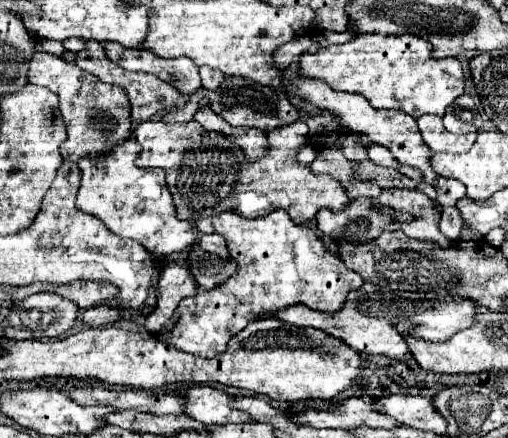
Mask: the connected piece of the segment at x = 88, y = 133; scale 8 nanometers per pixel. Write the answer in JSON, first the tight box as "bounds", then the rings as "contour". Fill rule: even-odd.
{"bounds":[28,53,132,161],"contour":[[[34,53],[28,81],[32,85],[48,87],[60,99],[60,113],[68,131],[68,139],[60,145],[60,155],[64,161],[78,161],[88,155],[100,159],[106,153],[108,145],[118,145],[124,141],[126,133],[132,129],[130,103],[120,87],[108,87],[100,83],[94,75],[80,71],[78,65],[64,63],[64,59],[48,53]]]}

